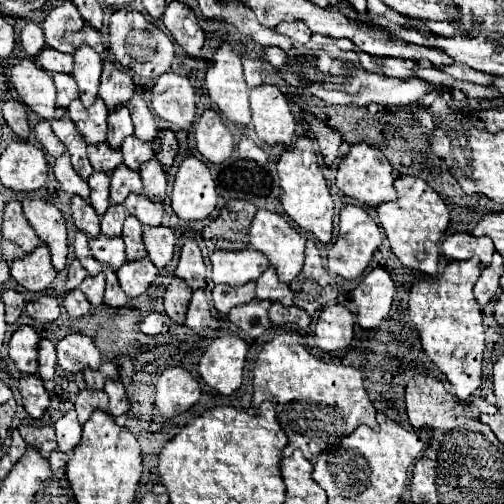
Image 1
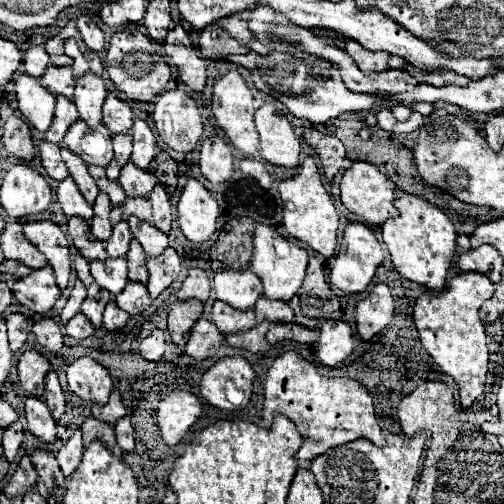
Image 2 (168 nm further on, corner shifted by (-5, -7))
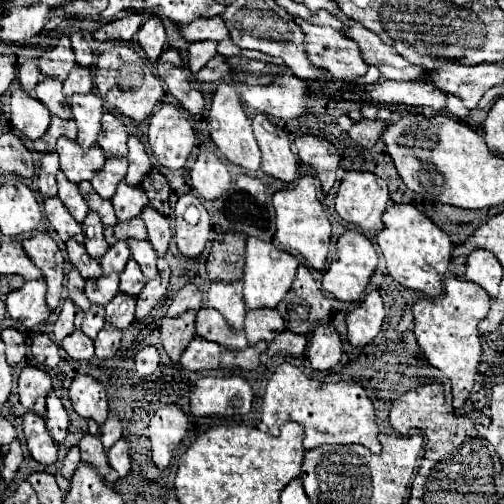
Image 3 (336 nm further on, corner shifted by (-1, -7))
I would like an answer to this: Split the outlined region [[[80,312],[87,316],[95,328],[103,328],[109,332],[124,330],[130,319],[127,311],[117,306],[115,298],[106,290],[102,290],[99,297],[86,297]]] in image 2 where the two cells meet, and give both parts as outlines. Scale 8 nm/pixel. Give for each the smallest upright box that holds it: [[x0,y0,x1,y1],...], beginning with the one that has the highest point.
[[80,290,113,328],[103,298,130,332]]

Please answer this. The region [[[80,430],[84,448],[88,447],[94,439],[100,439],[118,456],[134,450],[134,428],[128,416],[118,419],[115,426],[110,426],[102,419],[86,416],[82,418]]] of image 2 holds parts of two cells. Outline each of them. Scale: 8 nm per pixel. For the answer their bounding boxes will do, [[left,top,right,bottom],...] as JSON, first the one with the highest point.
[[80,416,123,456],[114,416,134,452]]

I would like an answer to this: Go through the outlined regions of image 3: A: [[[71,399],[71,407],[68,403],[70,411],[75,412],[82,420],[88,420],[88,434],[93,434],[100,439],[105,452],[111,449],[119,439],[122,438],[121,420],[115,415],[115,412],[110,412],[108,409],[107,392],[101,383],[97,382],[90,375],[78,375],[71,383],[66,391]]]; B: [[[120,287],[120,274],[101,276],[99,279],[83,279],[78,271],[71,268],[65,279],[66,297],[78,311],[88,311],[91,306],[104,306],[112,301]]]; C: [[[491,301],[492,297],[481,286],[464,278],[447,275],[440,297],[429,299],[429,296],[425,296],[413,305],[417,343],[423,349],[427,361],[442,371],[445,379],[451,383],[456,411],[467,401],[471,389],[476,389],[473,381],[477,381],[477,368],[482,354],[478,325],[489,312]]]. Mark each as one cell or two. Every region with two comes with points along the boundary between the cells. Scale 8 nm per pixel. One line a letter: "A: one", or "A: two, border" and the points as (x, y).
A: two, border (110, 412), (102, 425), (91, 420), (89, 421)
B: two, border (86, 280), (84, 282), (83, 294), (92, 305)
C: one

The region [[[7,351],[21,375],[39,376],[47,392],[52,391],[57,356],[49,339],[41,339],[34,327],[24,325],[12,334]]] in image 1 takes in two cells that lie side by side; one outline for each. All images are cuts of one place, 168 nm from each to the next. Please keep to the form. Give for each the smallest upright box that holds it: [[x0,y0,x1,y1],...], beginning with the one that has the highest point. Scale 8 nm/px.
[[7,325,40,375],[37,339,57,392]]

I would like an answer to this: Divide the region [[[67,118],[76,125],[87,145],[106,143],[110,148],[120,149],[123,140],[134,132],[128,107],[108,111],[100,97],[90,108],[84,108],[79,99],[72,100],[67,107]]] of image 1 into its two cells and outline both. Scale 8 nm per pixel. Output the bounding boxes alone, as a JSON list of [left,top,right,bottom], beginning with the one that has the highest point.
[[67,98,109,145],[106,106,134,149]]

